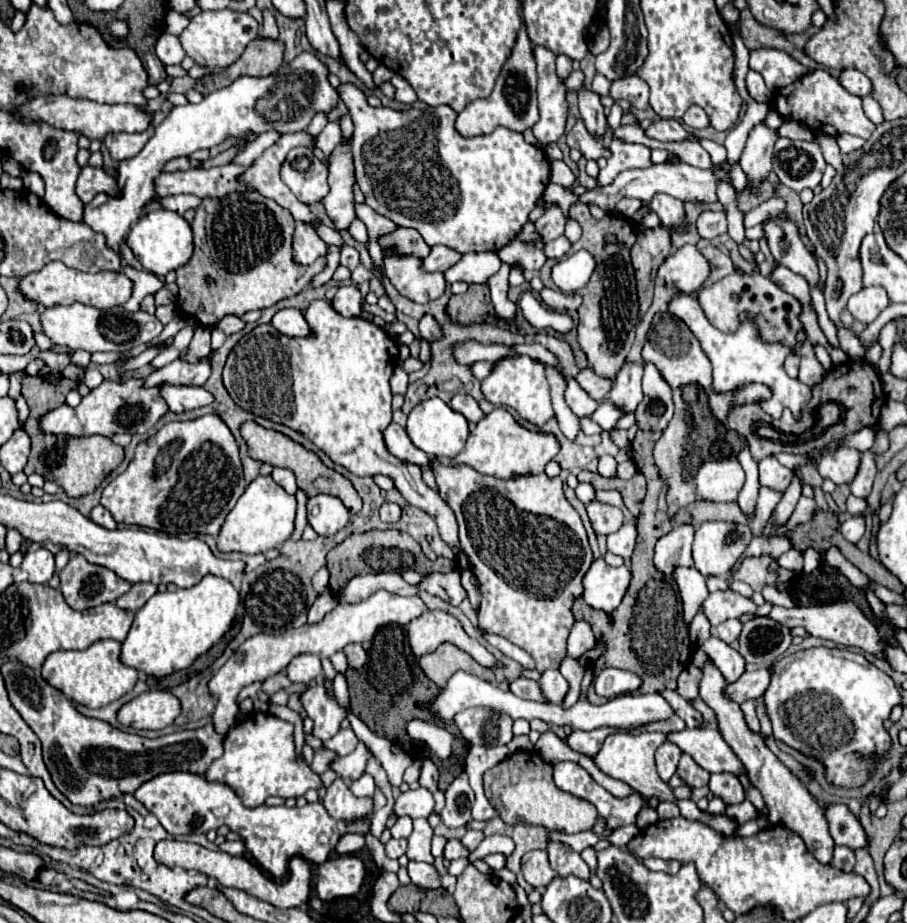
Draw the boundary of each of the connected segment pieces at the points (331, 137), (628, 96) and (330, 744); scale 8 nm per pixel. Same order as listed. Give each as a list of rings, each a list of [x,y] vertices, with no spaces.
[[[328,122],[326,128],[322,130],[318,142],[316,142],[316,146],[324,152],[324,160],[326,160],[326,162],[330,162],[330,154],[332,154],[332,150],[336,148],[336,144],[338,144],[340,140],[342,140],[340,126],[338,126],[336,122]]]
[[[638,76],[614,80],[610,86],[610,96],[614,100],[628,100],[638,110],[648,108],[648,86]]]
[[[346,728],[346,730],[340,730],[334,738],[330,738],[330,740],[326,740],[324,742],[324,748],[328,748],[328,750],[334,750],[334,752],[338,752],[340,756],[348,756],[356,746],[358,746],[358,738],[356,738],[356,734],[350,730],[350,728]]]

